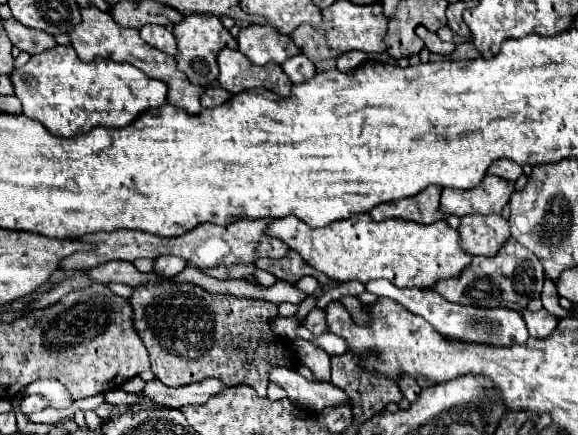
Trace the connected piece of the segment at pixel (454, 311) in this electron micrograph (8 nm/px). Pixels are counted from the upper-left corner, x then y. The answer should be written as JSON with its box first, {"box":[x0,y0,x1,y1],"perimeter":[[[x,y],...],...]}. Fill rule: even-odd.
{"box":[366,280,528,346],"perimeter":[[[370,280],[366,284],[366,290],[376,296],[386,296],[396,300],[398,304],[406,306],[412,314],[422,316],[426,322],[438,330],[438,334],[444,340],[456,340],[456,342],[468,342],[468,344],[488,344],[488,346],[514,346],[524,344],[528,340],[528,330],[522,320],[522,316],[516,310],[506,308],[476,308],[476,306],[462,306],[448,302],[432,288],[398,288],[388,280]]]}

